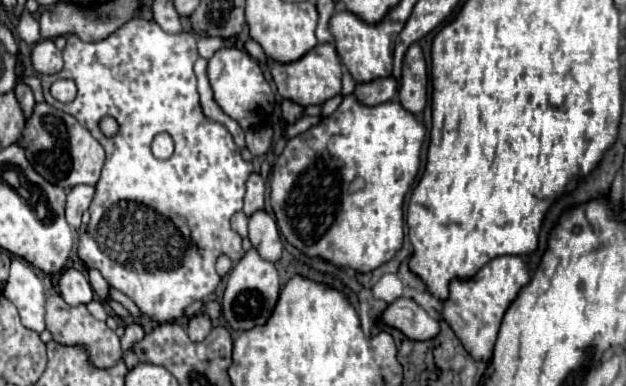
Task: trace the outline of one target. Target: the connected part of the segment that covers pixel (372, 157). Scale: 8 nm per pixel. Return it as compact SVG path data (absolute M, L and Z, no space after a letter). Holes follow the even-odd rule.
M355 95L343 97L341 105L331 117L323 119L307 133L289 139L277 163L273 165L271 207L281 235L303 255L323 257L331 261L335 267L355 269L357 273L369 273L383 265L385 261L389 261L401 249L403 243L403 199L417 177L423 139L425 139L423 123L417 121L413 113L405 111L397 101L365 107L357 103ZM319 159L323 163L329 161L329 165L333 167L329 171L331 175L319 175L319 171L315 171L319 167L317 165ZM345 165L353 165L353 171L347 173ZM357 177L365 181L365 187L361 191L347 193L349 183ZM349 205L355 205L355 209L359 211L351 215L349 221L345 221L345 211L349 209Z

